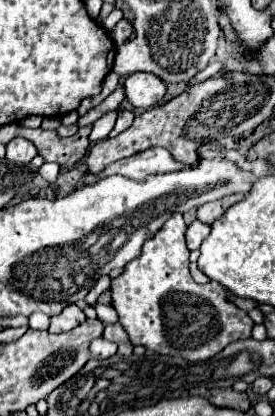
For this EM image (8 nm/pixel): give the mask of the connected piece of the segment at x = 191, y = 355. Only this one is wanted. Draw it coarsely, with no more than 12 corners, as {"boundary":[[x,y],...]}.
{"boundary":[[183,216],[111,280],[133,346],[201,362],[251,338],[191,278]]}

